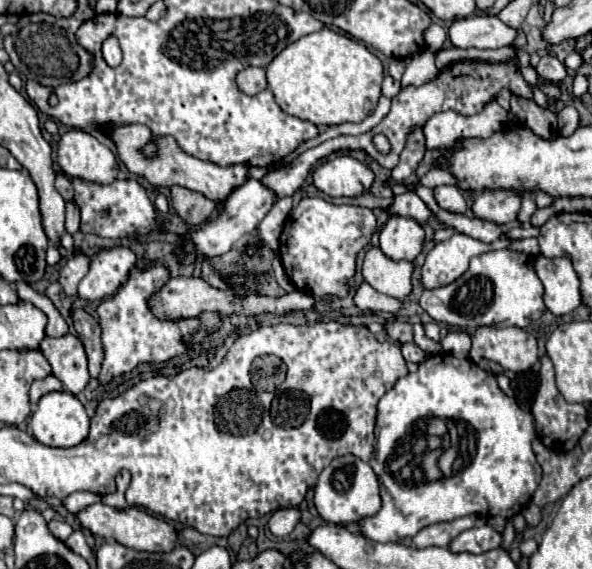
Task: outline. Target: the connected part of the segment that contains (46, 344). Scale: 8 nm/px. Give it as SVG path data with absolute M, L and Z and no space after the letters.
M68 333L58 339L44 337L40 343L40 351L50 361L52 375L56 375L72 395L84 391L90 375L86 369L84 347L76 335Z

